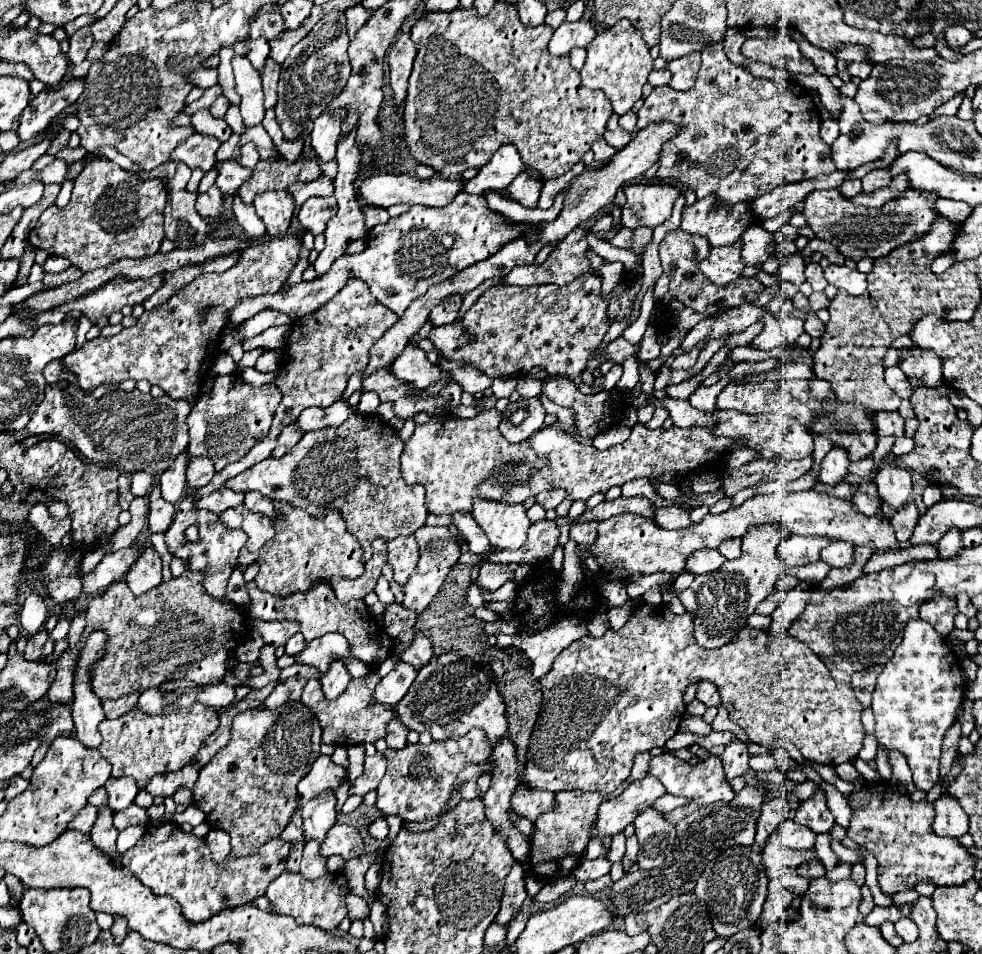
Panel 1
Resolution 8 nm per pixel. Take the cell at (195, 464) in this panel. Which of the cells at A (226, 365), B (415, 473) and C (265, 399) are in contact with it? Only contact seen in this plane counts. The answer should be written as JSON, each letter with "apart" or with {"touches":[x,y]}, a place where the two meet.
{"A":"apart","B":"apart","C":{"touches":[207,459]}}

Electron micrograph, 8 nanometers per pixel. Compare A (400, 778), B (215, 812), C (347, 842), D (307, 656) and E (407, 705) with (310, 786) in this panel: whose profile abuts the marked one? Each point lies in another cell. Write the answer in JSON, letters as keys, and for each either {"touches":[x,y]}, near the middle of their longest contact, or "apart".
{"A":"apart","B":{"touches":[304,776]},"C":"apart","D":"apart","E":"apart"}

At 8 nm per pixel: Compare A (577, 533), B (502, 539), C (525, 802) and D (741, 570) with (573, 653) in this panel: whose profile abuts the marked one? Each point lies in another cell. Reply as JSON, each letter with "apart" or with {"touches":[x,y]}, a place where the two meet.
{"A":"apart","B":"apart","C":{"touches":[536,787]},"D":{"touches":[692,628]}}

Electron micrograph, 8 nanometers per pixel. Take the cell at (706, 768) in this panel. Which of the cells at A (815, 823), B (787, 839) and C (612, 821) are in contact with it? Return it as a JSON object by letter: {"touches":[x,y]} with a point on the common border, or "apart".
{"A":"apart","B":"apart","C":{"touches":[658,780]}}

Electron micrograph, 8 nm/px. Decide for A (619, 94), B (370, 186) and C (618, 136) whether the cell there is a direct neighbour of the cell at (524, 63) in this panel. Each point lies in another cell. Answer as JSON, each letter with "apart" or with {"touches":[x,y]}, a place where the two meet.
{"A":{"touches":[597,89]},"B":{"touches":[447,177]},"C":{"touches":[605,124]}}

